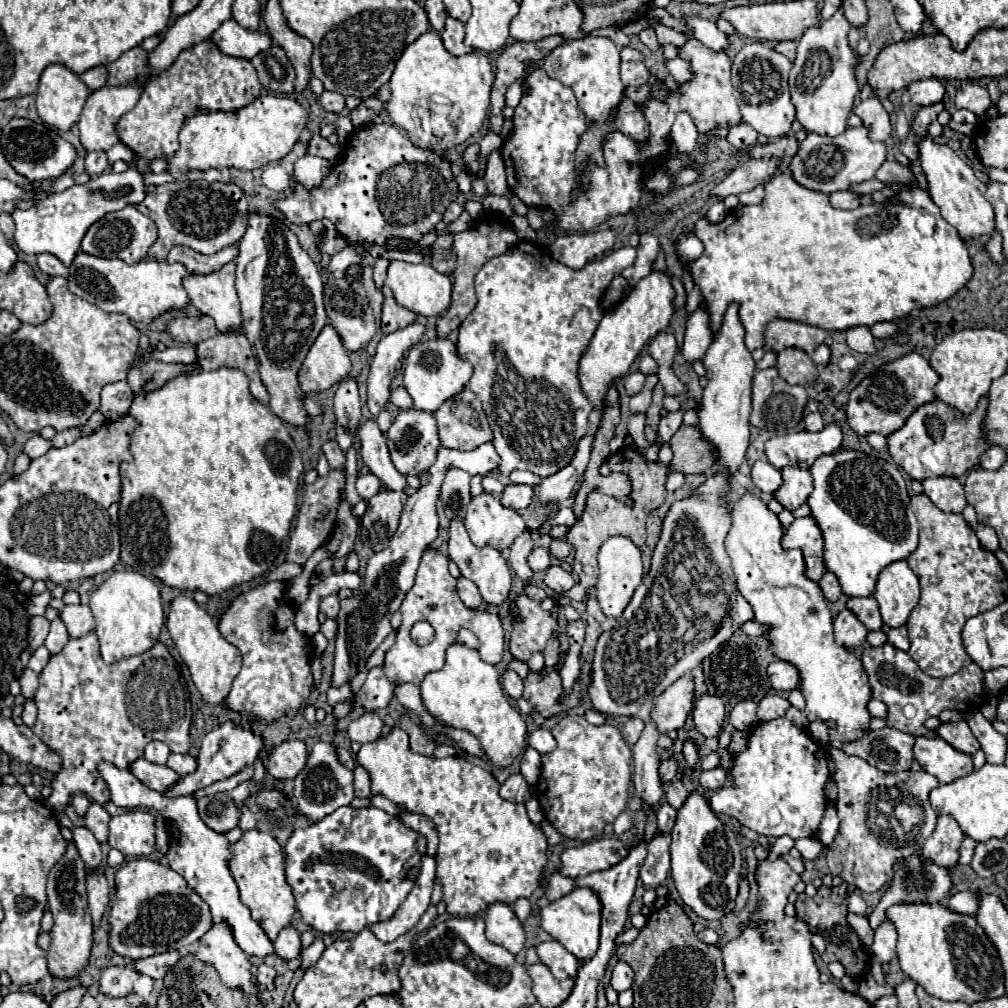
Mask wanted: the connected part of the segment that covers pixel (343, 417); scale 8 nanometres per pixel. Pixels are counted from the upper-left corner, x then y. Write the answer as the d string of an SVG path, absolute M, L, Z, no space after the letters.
M342 380L338 384L336 396L334 396L334 412L336 412L336 422L342 428L346 428L350 434L354 434L362 420L356 380Z

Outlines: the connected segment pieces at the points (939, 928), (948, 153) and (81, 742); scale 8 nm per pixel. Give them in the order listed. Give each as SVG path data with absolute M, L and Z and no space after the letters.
M896 904L886 910L886 918L892 920L898 932L898 960L902 970L924 990L940 1000L962 1000L968 1004L986 1000L986 998L1000 998L1006 994L1004 990L1004 970L998 958L996 946L990 942L982 926L976 922L974 916L952 912L946 904Z
M924 136L918 142L918 152L920 152L920 164L924 170L924 176L928 180L928 192L936 206L942 212L942 218L952 224L960 236L982 236L984 232L992 236L992 240L984 246L986 252L994 258L994 262L1002 262L1002 238L994 230L994 210L990 202L984 198L986 184L980 182L972 168L958 156L954 154L946 144L938 144L932 140L932 136Z
M90 632L84 638L72 638L58 654L50 656L48 666L40 672L40 688L34 696L38 706L38 720L32 726L34 734L60 756L62 766L54 774L52 794L46 800L46 806L60 814L68 808L68 800L74 792L86 794L94 802L108 802L108 790L100 778L96 764L100 760L112 762L120 770L128 770L130 764L142 756L144 746L152 740L166 742L172 752L188 754L190 750L190 696L186 690L186 680L182 678L174 658L162 642L156 642L146 654L120 660L112 666L104 664L98 648L98 638Z

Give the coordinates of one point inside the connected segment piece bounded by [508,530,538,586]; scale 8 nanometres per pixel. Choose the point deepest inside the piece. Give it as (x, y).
(521, 548)

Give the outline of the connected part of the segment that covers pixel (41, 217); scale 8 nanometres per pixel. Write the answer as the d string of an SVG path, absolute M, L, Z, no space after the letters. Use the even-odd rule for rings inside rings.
M128 168L122 174L102 174L90 178L86 184L76 184L64 192L50 194L36 204L32 204L28 210L16 208L12 212L12 220L16 224L14 242L18 250L24 254L54 254L62 264L70 266L72 258L80 250L80 242L86 234L86 230L100 220L102 216L116 212L128 204L138 204L144 200L144 182L142 174L134 168Z

